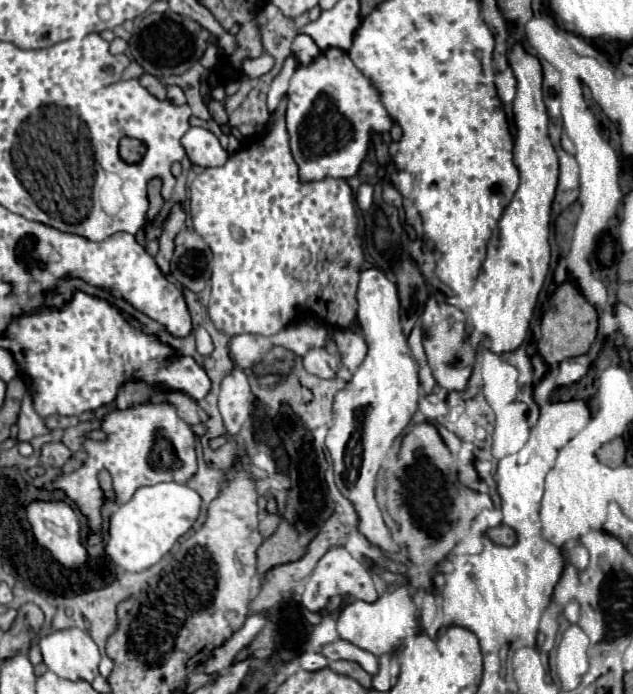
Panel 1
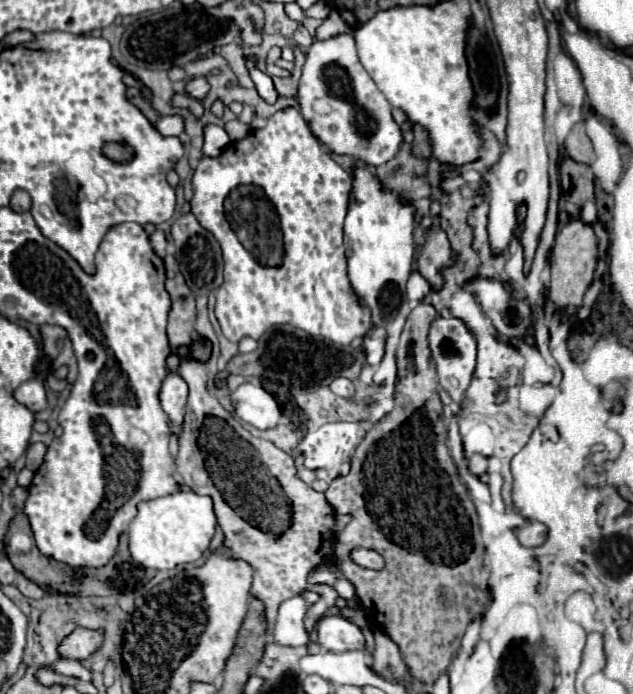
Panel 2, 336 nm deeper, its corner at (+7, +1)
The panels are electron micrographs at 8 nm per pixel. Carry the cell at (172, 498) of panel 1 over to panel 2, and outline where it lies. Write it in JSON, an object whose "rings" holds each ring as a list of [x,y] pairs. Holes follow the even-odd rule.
{"rings":[[[192,490],[174,492],[154,500],[138,502],[138,514],[128,526],[128,550],[134,562],[144,568],[170,570],[182,562],[198,560],[208,548],[216,528],[212,500]]]}

